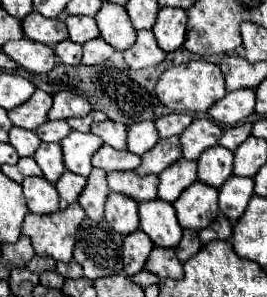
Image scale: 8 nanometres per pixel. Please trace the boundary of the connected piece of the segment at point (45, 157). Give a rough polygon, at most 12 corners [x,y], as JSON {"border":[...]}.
{"border":[[41,143],[33,159],[49,183],[65,173],[59,143]]}

